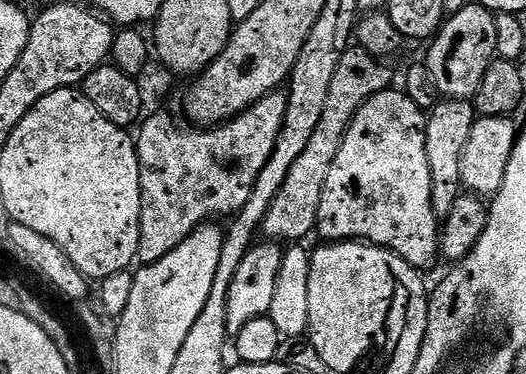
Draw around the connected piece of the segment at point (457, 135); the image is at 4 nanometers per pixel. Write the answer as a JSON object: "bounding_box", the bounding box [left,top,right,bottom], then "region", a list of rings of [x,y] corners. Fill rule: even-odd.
{"bounding_box":[425,99,476,217],"region":[[[448,99],[436,102],[427,115],[427,144],[425,153],[429,153],[429,177],[431,178],[431,201],[433,213],[437,217],[442,217],[453,209],[453,201],[461,194],[461,157],[465,153],[465,145],[469,141],[469,133],[473,133],[473,125],[476,121],[474,102],[466,99]]]}

